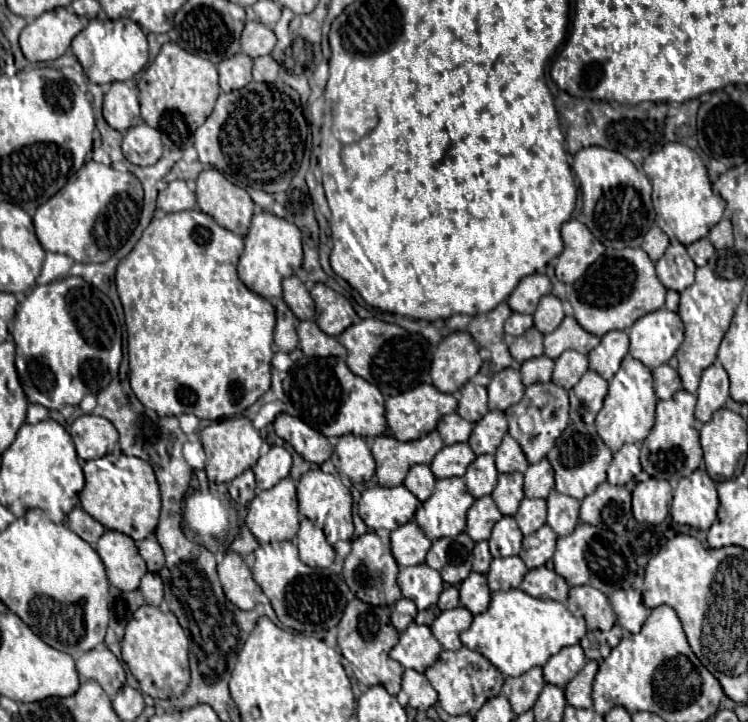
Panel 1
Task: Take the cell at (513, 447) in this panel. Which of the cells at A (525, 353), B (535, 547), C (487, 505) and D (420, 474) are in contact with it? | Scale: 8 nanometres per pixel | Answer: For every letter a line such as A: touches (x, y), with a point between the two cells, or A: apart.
A: apart
B: apart
C: apart
D: apart

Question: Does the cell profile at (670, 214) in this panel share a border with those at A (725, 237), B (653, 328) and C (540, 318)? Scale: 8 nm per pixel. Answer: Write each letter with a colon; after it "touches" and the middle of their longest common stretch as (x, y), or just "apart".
A: touches (714, 225)
B: apart
C: apart

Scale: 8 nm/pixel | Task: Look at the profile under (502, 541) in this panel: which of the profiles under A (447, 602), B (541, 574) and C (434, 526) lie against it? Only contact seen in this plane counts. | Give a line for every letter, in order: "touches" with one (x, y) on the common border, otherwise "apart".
A: apart
B: apart
C: apart

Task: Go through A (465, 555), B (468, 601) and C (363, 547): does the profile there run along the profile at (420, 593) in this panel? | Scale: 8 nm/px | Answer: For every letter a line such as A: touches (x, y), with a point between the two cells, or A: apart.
A: touches (437, 571)
B: apart
C: touches (398, 583)

